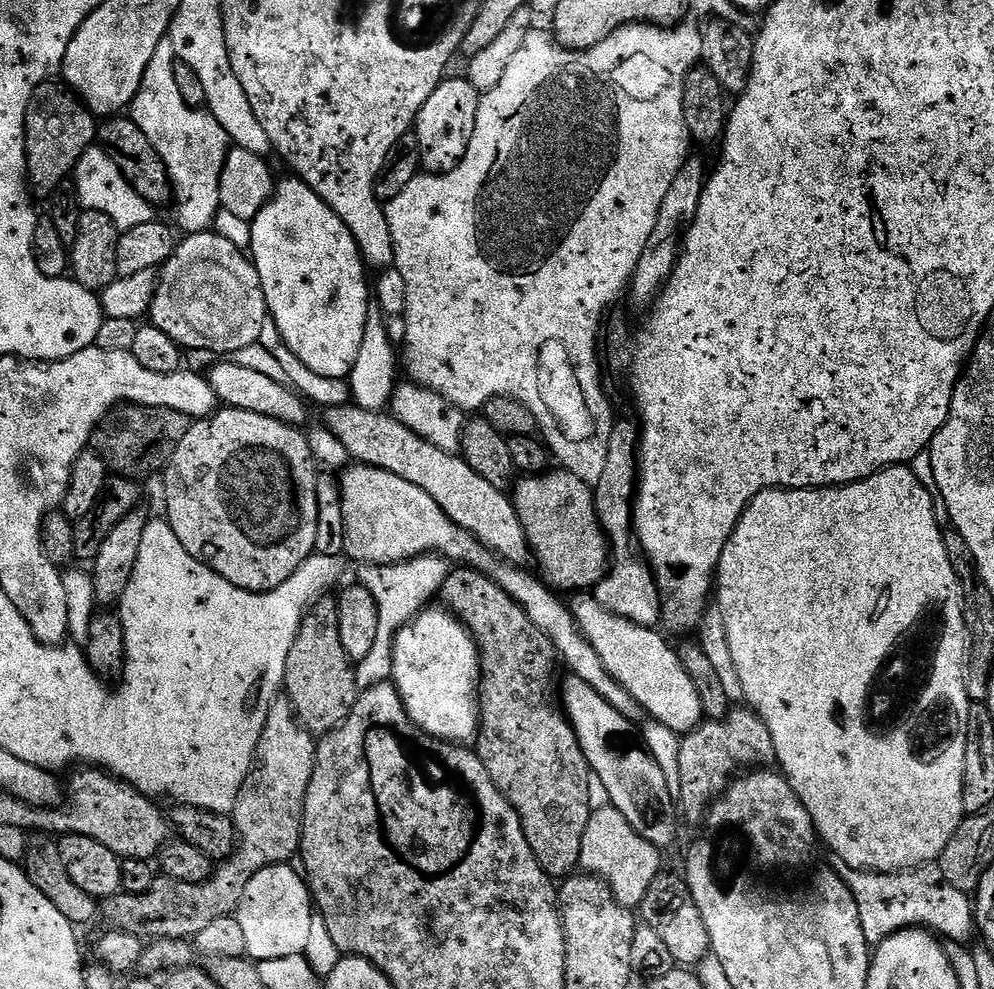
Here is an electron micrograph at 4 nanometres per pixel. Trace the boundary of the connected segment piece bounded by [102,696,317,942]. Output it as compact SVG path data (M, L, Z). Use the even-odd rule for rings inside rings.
M284 696L277 697L270 706L266 726L262 726L262 738L256 747L256 761L252 763L252 769L236 799L236 807L230 813L238 837L233 855L213 871L209 880L201 884L160 878L153 888L146 890L146 894L121 891L107 897L102 904L102 920L104 916L107 927L134 934L148 942L191 941L202 934L210 922L233 915L247 883L260 870L287 865L288 860L299 853L306 790L316 765L316 746L317 741L294 714L291 700Z

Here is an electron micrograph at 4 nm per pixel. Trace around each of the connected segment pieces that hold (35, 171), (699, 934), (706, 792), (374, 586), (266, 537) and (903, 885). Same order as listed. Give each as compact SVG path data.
M45 82L39 84L34 90L34 94L30 98L28 103L28 109L26 110L26 118L24 119L24 145L26 146L26 162L28 163L28 175L26 177L28 182L28 187L37 197L46 196L46 198L51 197L54 192L61 187L60 184L64 179L66 181L73 175L73 172L76 168L76 163L79 162L79 159L84 155L84 151L92 145L97 143L97 129L98 129L98 120L97 117L93 116L83 104L80 103L79 99L63 83L57 82L57 84L52 84L56 82Z
M668 870L661 871L654 882L650 882L650 890L646 890L646 898L640 903L638 916L650 930L655 930L660 935L662 943L670 949L677 965L696 966L710 953L712 943L706 930L706 922L702 922L702 914L683 875L676 873L675 876Z
M736 706L721 720L705 719L681 739L678 750L681 778L678 808L683 819L685 816L688 820L703 821L708 809L712 807L713 800L724 793L730 781L741 770L775 764L774 738L770 738L770 730L767 729L766 722L762 722L760 715L751 708Z
M435 554L416 556L402 564L369 564L359 569L359 583L374 598L378 606L378 638L364 660L355 665L357 686L360 690L392 680L392 651L396 635L425 608L431 596L435 597L446 582L450 571L449 561Z
M221 407L212 413L197 419L192 425L192 429L178 442L174 454L168 460L163 469L164 476L164 508L168 525L178 534L178 542L186 546L186 550L197 560L206 565L210 570L214 570L226 582L238 586L247 592L269 592L286 582L306 562L309 556L316 550L316 539L318 538L318 469L316 459L312 456L312 451L308 445L308 437L295 424L287 424L274 418L266 418L262 414L254 414L250 410L238 410L237 408Z
M841 860L835 861L834 868L850 886L854 902L858 902L858 918L862 918L862 934L866 934L869 946L881 944L894 933L913 926L923 926L939 934L949 944L968 944L976 932L973 897L958 890L958 886L950 886L935 863L893 873L865 872Z

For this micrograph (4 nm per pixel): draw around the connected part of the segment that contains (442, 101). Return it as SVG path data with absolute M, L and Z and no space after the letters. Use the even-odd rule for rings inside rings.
M445 78L440 81L434 94L426 98L414 125L414 139L416 147L420 149L420 162L425 173L449 172L460 165L474 138L481 95L482 93L466 78Z

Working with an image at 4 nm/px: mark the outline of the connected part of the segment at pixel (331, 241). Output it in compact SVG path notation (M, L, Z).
M291 179L281 184L279 181L273 187L272 197L250 222L250 259L256 265L262 282L268 315L278 326L278 334L282 334L286 346L290 346L292 353L302 358L302 366L310 366L314 374L343 381L351 377L358 350L362 350L362 334L366 330L370 303L370 276L368 280L364 257L342 218L338 218L338 214L334 214L318 194L314 194L305 180Z

